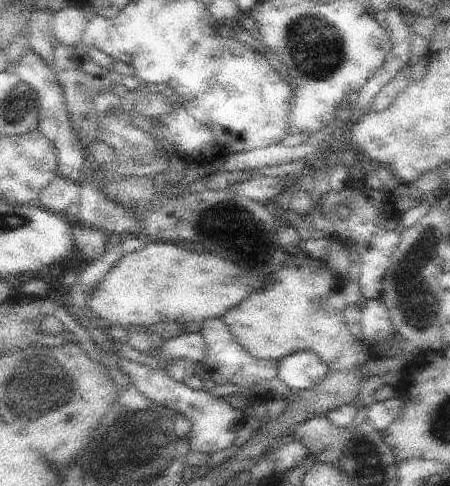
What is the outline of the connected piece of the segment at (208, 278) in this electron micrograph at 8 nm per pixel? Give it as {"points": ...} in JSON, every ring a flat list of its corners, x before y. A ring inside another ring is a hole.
{"points":[[155,240,141,250,125,253,105,279,95,285,87,303,102,326,149,326,159,321,204,324,235,309,243,299,255,293,265,279,267,274,255,275,219,253,197,253]]}

